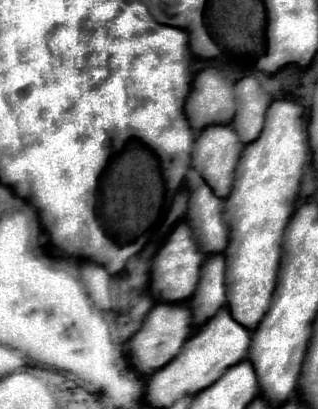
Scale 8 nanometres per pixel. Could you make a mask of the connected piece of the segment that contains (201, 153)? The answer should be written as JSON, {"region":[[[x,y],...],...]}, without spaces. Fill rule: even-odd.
{"region":[[[229,125],[205,127],[197,137],[191,161],[217,197],[227,197],[241,151],[243,143]]]}

